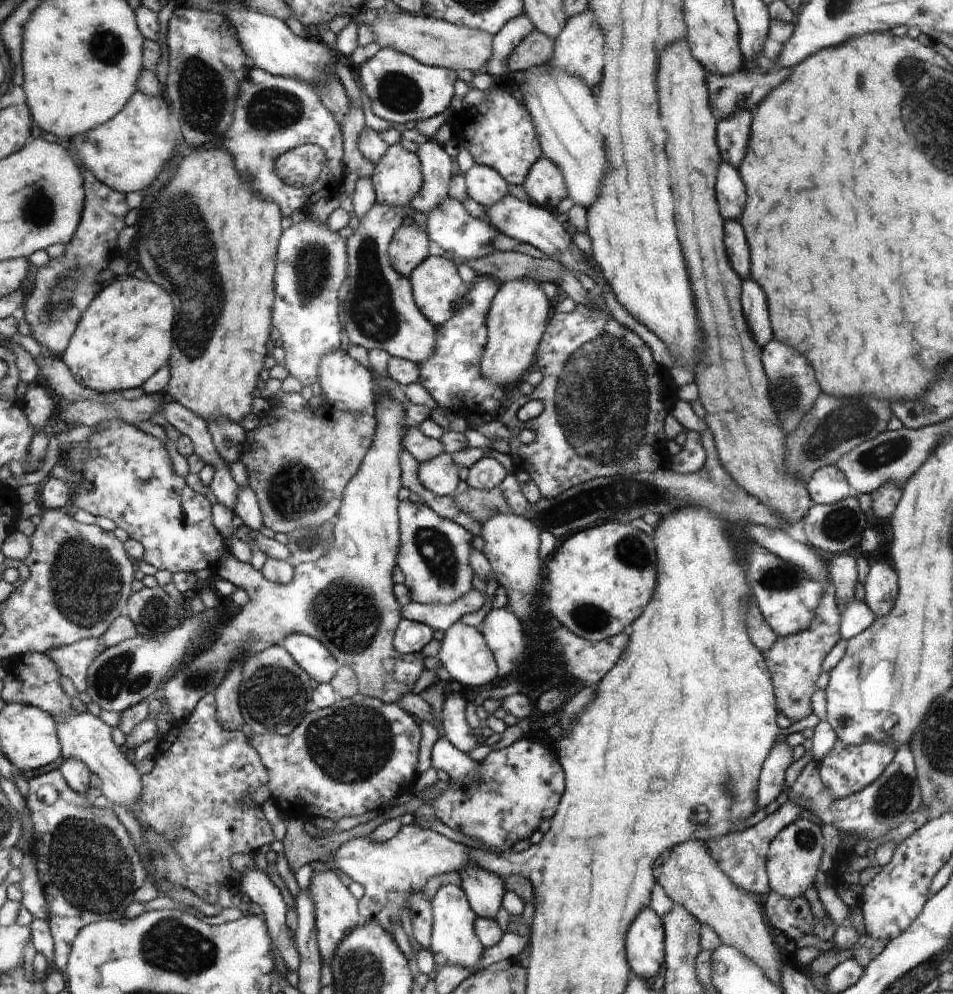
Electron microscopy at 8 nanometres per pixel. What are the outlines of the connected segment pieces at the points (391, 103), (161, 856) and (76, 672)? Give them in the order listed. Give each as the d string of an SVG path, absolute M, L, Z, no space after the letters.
M381 47L372 58L360 65L359 79L364 84L364 94L370 100L370 109L378 118L392 124L420 122L444 112L452 100L456 72L444 67L421 63L409 54L394 47Z
M213 692L208 693L198 701L196 708L192 712L192 716L177 719L171 725L168 732L163 734L156 753L153 755L154 768L152 768L151 772L142 775L144 790L141 802L135 810L135 818L142 829L143 839L148 840L147 844L151 846L151 856L157 869L156 877L166 879L174 884L174 886L188 888L194 896L198 896L206 904L218 905L218 890L222 890L222 886L227 886L228 890L232 890L232 886L241 886L242 877L239 880L232 879L234 878L234 868L230 864L230 856L232 854L250 854L252 856L258 854L258 851L262 850L262 846L266 846L266 843L274 842L275 837L270 822L266 820L266 812L262 812L262 805L255 802L252 803L252 806L246 804L246 798L252 800L254 794L258 794L258 790L262 790L262 786L267 785L269 771L266 770L265 763L261 761L261 755L249 743L249 738L242 731L227 731L222 728L216 720L215 712L215 694Z
M93 638L58 647L47 655L57 662L61 673L74 682L78 692L87 692L90 667L104 650L106 646L102 638Z

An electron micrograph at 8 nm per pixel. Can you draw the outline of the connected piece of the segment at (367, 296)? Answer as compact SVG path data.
M375 203L360 219L358 229L346 242L350 282L344 307L351 345L363 346L367 351L385 350L392 357L423 363L437 352L437 329L417 306L412 283L397 273L388 253L402 220L411 215L403 207Z

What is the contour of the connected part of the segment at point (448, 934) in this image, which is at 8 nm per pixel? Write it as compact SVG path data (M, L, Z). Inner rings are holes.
M446 884L436 892L431 902L433 905L433 934L429 949L435 960L434 972L444 965L454 965L465 969L476 969L486 949L475 933L477 915L466 900L465 890L457 885Z

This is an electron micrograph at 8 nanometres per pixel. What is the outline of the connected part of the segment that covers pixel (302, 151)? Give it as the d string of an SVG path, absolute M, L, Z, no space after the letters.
M310 143L289 150L275 160L275 169L282 182L296 188L312 185L324 168L325 152Z

